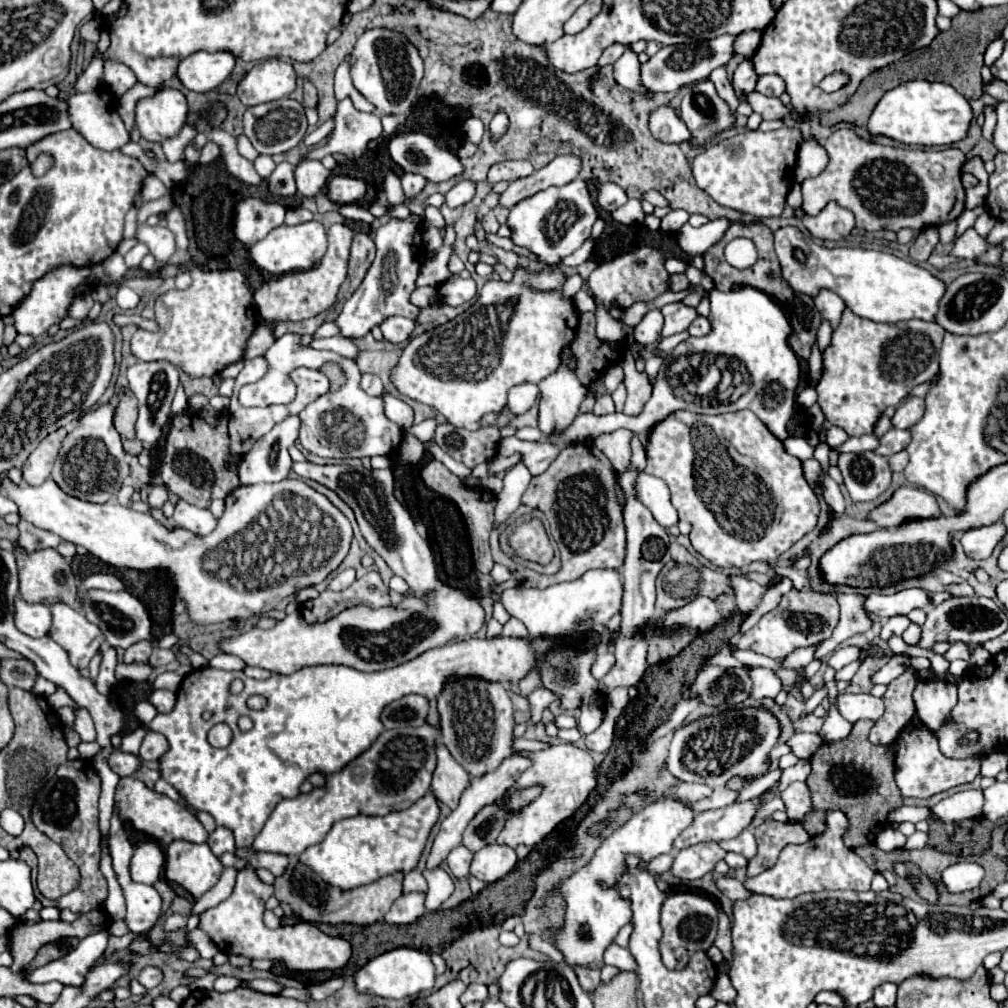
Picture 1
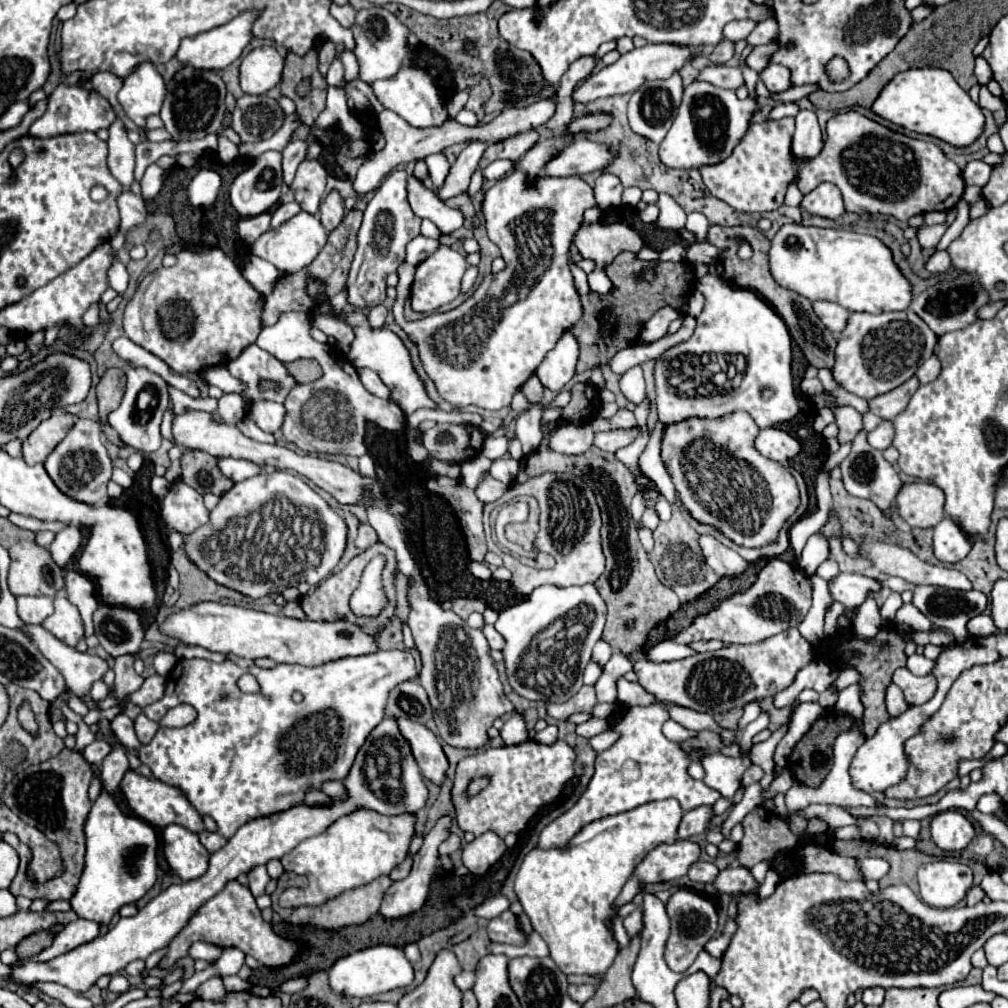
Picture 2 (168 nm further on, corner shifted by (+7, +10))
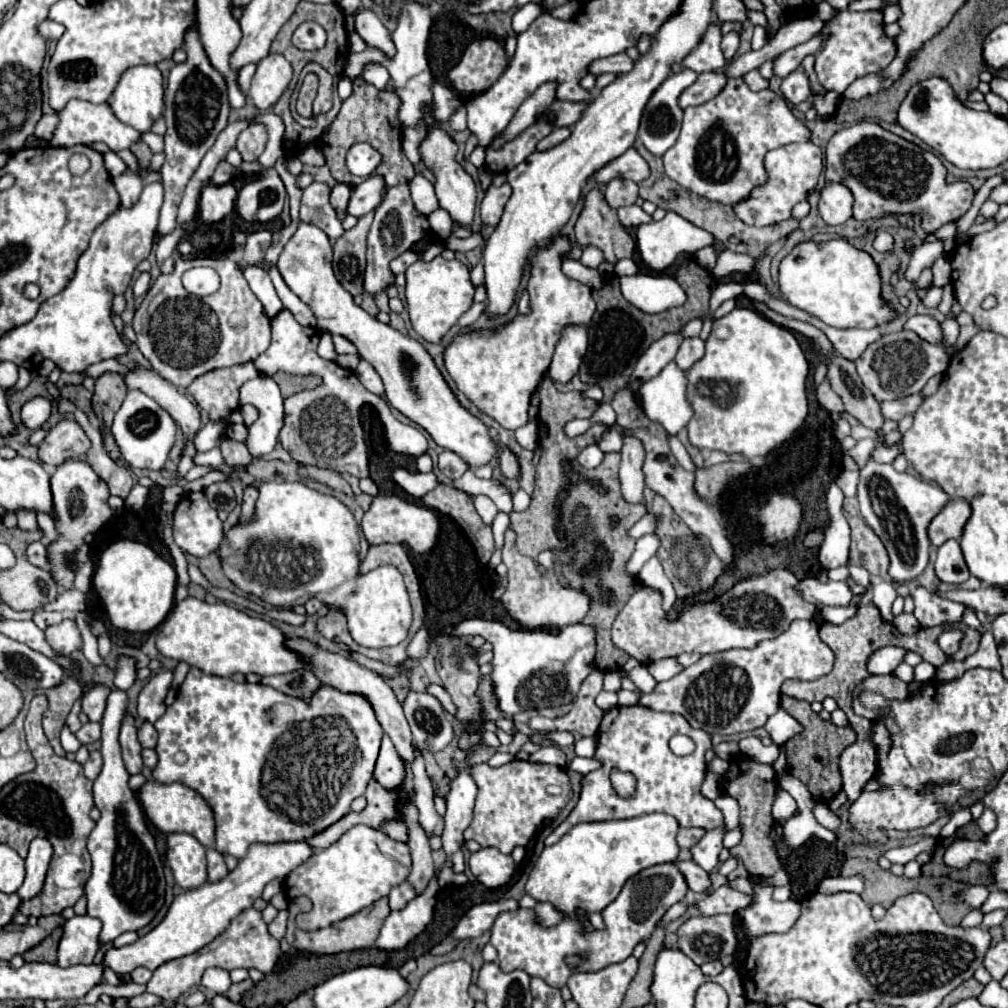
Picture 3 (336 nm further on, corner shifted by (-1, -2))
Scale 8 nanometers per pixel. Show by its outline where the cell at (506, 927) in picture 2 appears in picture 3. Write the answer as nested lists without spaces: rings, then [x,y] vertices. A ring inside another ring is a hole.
[[[663,863],[663,865],[653,865],[643,871],[639,871],[635,877],[631,877],[617,899],[609,903],[603,911],[603,923],[605,929],[601,931],[585,931],[581,919],[575,917],[565,917],[559,925],[555,927],[541,927],[537,923],[535,909],[517,909],[517,911],[507,911],[501,913],[491,929],[491,945],[497,949],[497,963],[501,971],[509,973],[515,969],[525,971],[531,977],[543,979],[551,987],[565,987],[569,975],[575,971],[585,971],[585,973],[597,973],[613,963],[621,963],[627,957],[633,955],[633,949],[647,941],[665,915],[665,911],[679,903],[687,893],[687,883],[683,875],[677,871],[675,863]],[[577,955],[581,957],[581,963],[571,967],[567,965],[567,957]]]

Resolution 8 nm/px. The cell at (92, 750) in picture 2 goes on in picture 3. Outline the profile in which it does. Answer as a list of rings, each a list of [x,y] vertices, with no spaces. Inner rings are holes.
[[[91,751],[87,763],[83,765],[83,769],[85,769],[85,777],[87,777],[87,779],[95,779],[95,777],[99,775],[101,767],[103,767],[103,763],[101,763],[101,753],[99,753],[99,751]]]

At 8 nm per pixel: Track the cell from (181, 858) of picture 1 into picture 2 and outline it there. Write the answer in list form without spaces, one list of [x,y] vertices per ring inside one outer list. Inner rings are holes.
[[[169,825],[163,829],[163,853],[169,867],[183,879],[191,881],[207,871],[209,851],[201,847],[197,833],[185,827]]]

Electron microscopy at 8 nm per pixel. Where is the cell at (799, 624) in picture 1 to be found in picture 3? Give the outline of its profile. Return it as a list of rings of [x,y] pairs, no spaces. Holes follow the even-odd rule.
[[[773,569],[765,575],[741,579],[713,601],[685,605],[675,621],[669,621],[663,611],[663,593],[659,589],[639,587],[617,615],[611,629],[611,641],[643,665],[681,653],[705,655],[725,649],[749,649],[761,639],[771,639],[773,635],[787,631],[793,619],[813,619],[817,607],[805,603],[805,599],[797,595],[793,583],[797,583],[797,577],[787,569]]]

